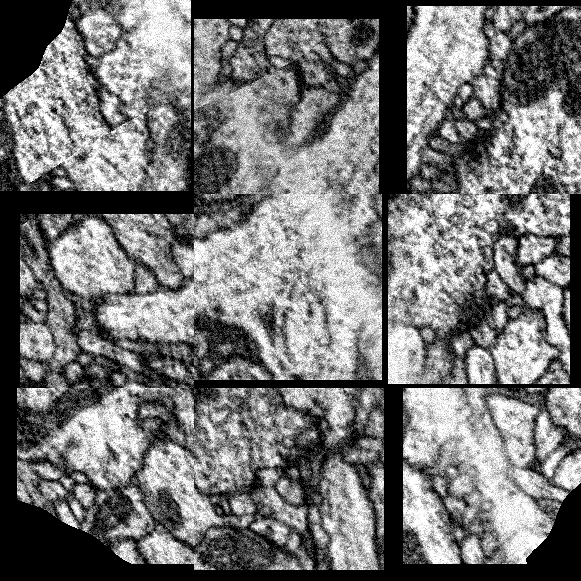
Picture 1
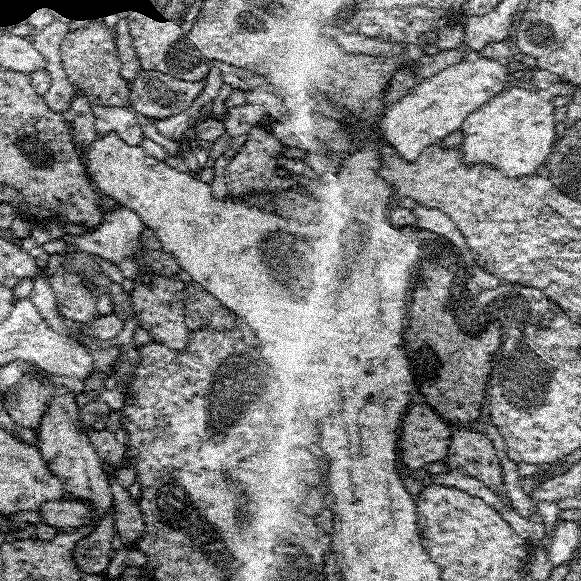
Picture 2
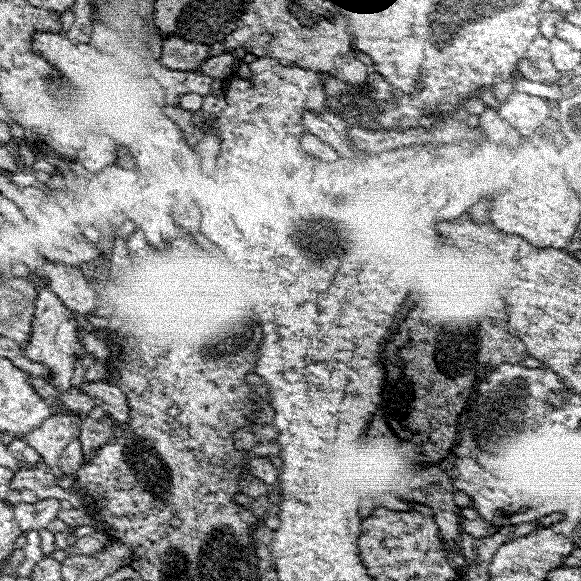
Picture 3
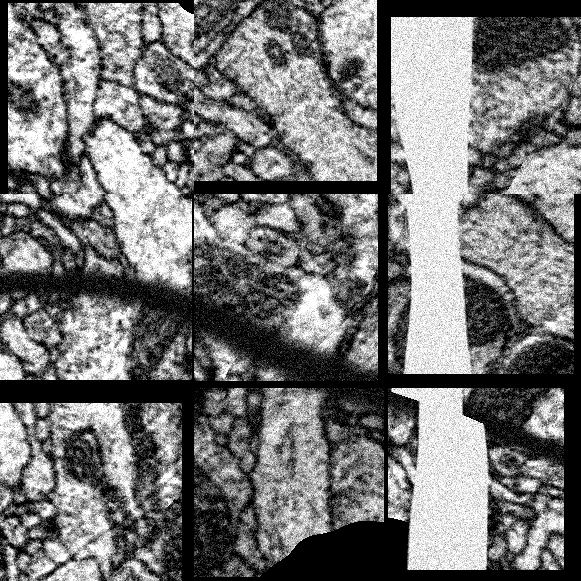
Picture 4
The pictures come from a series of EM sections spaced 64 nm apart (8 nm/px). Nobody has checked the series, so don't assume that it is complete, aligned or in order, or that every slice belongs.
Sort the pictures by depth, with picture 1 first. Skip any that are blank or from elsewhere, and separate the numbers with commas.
1, 3, 2, 4

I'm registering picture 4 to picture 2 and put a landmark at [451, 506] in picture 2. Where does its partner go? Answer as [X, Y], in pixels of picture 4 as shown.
[367, 465]

